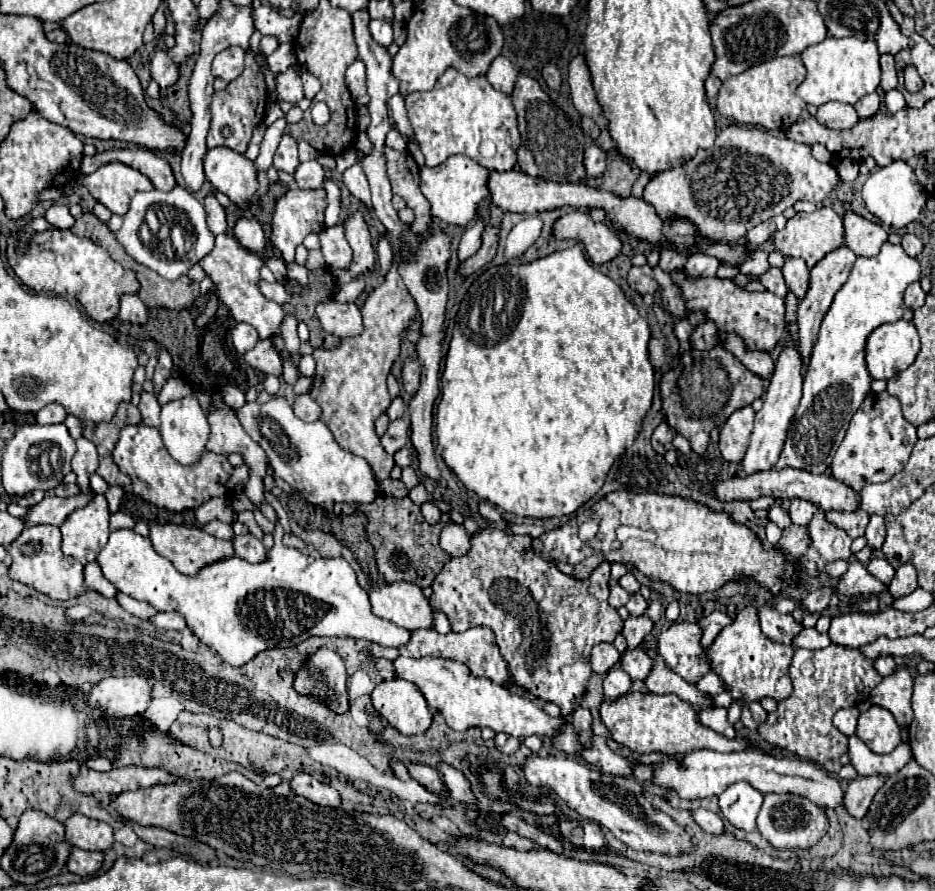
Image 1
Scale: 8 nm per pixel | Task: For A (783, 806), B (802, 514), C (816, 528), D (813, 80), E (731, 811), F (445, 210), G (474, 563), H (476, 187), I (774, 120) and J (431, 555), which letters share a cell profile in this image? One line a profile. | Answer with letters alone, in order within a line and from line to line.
A
B
C
D
E
F H
G
I
J

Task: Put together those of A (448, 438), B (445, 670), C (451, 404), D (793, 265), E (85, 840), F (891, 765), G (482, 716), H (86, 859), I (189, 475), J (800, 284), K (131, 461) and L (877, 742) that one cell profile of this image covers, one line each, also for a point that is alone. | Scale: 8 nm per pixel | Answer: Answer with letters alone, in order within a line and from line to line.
A C
B G
D J
E
F
H
I K
L

